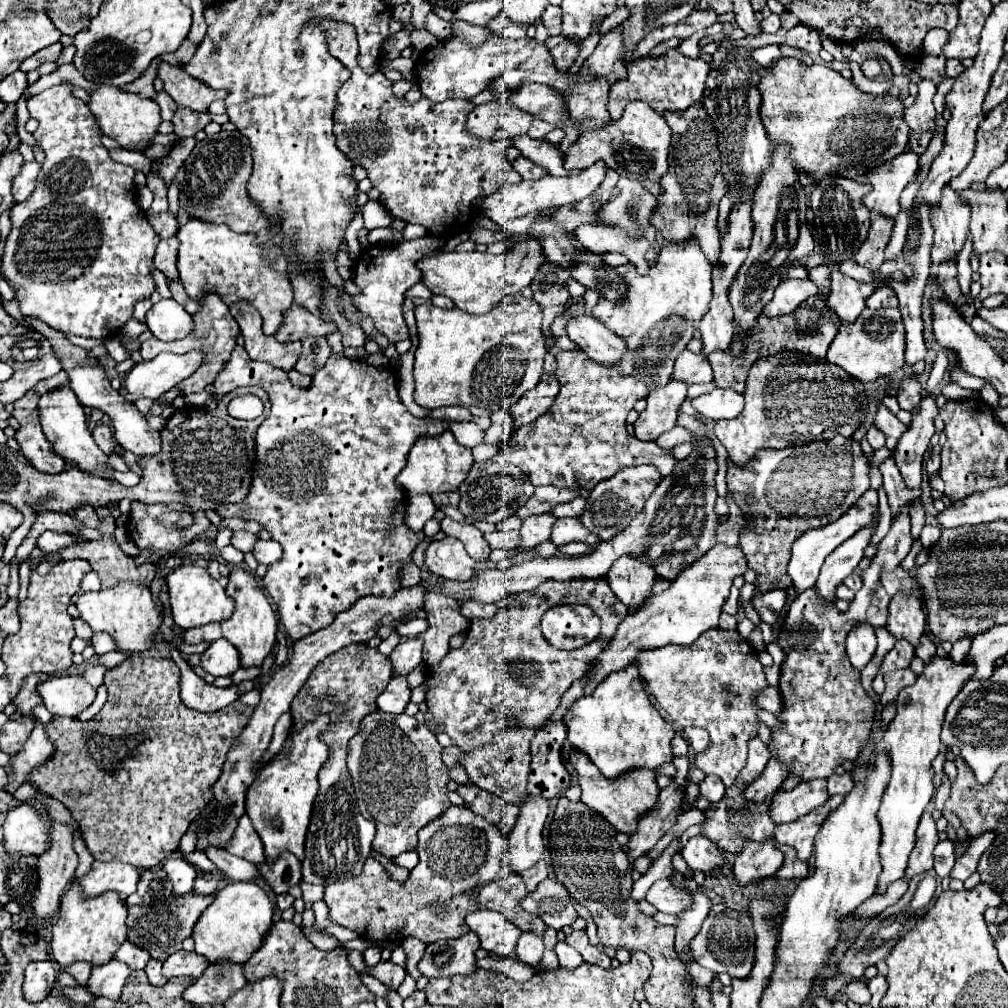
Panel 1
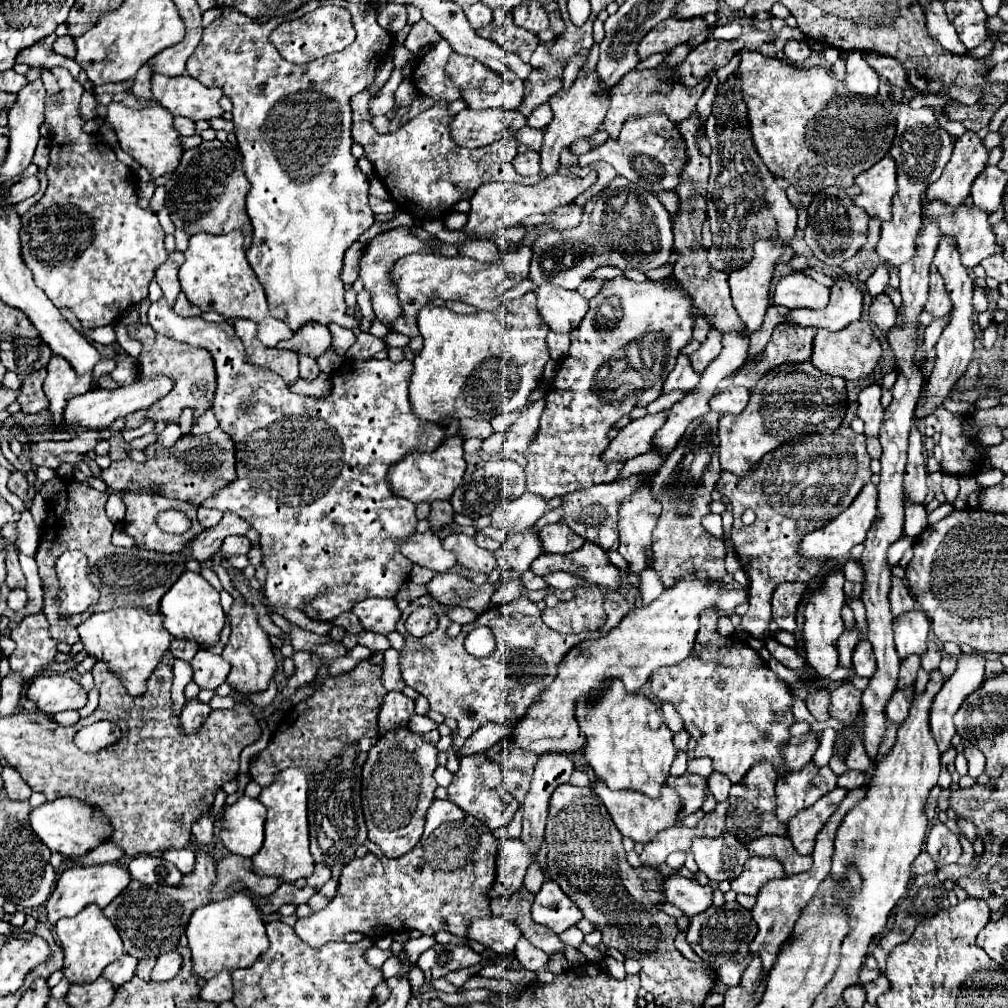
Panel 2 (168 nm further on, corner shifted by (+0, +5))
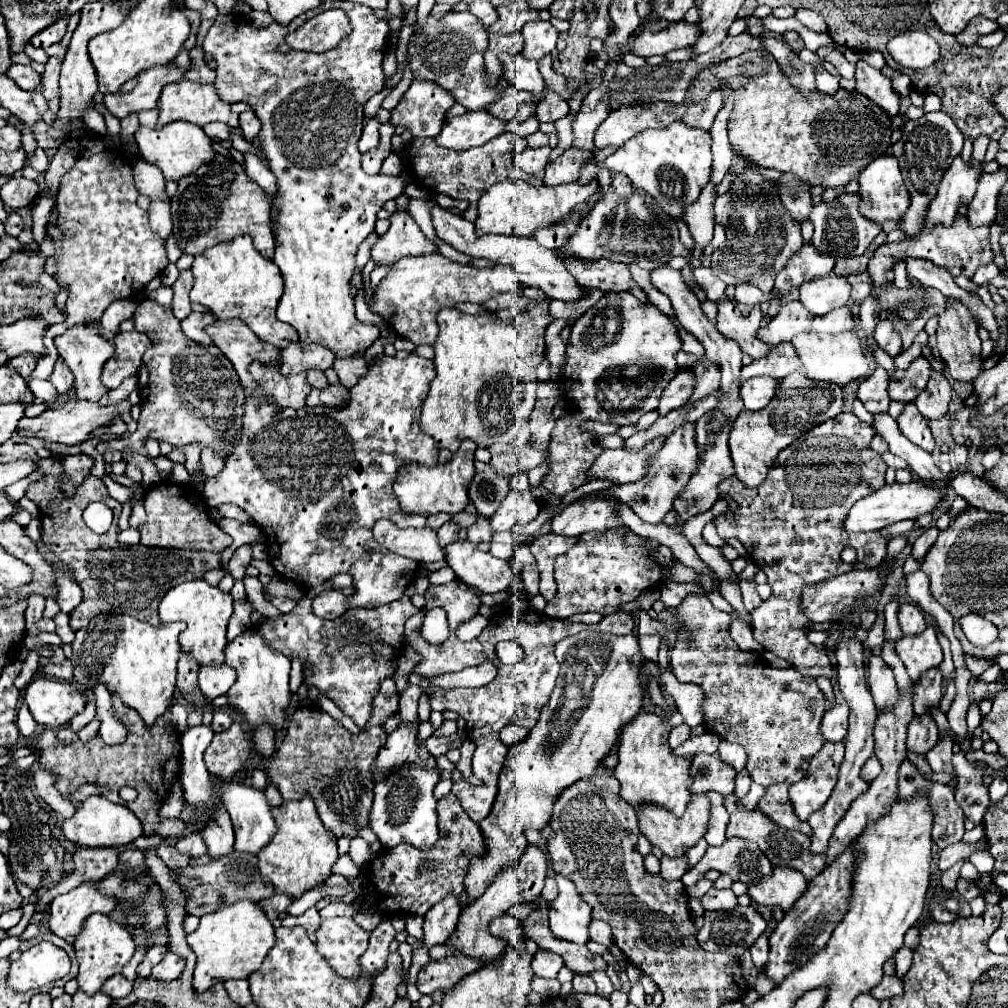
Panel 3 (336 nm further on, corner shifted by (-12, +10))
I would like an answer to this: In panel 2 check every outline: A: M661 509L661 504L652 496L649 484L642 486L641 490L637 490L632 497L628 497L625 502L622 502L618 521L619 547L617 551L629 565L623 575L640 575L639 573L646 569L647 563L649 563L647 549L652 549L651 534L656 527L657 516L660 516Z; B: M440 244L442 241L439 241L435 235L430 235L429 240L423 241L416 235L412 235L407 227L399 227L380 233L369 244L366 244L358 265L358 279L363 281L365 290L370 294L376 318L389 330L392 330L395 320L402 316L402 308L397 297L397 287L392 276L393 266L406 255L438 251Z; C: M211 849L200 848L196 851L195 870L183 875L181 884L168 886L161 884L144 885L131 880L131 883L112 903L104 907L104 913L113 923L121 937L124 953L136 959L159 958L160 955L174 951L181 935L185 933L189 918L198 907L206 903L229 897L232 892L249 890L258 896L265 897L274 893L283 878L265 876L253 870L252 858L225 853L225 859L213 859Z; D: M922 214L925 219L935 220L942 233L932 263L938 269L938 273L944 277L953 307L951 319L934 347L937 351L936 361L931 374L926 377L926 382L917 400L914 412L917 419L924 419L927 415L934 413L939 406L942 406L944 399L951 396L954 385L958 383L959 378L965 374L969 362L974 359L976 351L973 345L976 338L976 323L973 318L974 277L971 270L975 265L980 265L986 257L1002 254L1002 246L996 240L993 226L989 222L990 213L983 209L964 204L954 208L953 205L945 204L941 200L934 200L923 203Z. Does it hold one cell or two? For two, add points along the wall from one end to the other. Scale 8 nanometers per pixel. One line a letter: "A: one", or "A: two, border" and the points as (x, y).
A: one
B: one
C: two, border (217, 859), (215, 864), (217, 875), (211, 890), (212, 899)
D: two, border (942, 236), (949, 235), (954, 240), (957, 251), (960, 254), (960, 262), (970, 271)

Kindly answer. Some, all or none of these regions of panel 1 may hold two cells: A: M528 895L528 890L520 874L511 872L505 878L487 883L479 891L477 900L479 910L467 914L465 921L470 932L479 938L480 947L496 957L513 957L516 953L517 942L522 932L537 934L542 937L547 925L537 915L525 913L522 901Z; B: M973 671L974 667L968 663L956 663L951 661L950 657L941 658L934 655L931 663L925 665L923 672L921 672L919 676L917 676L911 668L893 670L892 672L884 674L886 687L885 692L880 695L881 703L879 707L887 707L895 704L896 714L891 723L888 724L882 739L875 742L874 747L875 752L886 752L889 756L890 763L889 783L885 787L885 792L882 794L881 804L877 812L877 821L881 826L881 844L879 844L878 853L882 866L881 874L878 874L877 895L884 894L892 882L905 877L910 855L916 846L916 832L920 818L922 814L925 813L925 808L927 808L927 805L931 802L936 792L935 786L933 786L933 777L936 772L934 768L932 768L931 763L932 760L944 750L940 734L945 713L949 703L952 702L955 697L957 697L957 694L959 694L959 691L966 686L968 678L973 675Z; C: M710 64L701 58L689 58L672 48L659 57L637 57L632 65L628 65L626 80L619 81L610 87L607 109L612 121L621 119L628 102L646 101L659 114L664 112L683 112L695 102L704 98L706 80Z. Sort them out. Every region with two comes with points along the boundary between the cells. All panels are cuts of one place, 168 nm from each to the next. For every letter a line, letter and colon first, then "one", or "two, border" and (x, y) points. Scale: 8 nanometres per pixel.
A: two, border (480, 909), (487, 908), (500, 911), (522, 931)
B: two, border (918, 676), (911, 685), (905, 686), (897, 694), (895, 703)
C: one

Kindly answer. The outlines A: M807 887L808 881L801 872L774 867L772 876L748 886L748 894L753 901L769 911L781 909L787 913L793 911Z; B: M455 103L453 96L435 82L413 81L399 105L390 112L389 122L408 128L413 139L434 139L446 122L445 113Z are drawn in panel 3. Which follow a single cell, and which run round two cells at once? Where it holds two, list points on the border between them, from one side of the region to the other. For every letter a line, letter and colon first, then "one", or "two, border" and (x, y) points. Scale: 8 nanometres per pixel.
A: one
B: one

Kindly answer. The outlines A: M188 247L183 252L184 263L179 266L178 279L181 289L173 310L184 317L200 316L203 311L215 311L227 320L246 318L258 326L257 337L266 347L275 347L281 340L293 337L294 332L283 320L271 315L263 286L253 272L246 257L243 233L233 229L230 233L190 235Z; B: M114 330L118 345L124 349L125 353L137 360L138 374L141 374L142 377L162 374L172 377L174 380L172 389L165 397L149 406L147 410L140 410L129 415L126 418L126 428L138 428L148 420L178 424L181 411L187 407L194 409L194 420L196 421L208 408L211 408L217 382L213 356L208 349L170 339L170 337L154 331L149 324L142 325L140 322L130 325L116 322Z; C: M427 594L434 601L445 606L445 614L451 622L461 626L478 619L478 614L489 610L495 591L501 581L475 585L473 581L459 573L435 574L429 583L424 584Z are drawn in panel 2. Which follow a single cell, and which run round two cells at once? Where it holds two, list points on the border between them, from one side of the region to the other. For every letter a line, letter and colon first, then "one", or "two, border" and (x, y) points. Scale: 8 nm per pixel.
A: two, border (182, 291), (191, 301), (202, 311)
B: two, border (127, 325), (127, 333), (141, 344), (140, 352), (134, 358)
C: two, border (445, 606), (447, 604), (457, 604), (470, 608), (477, 614)

